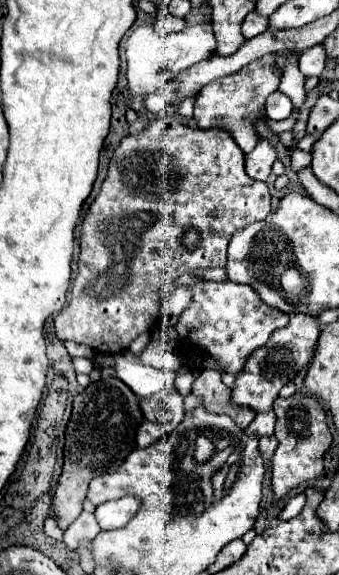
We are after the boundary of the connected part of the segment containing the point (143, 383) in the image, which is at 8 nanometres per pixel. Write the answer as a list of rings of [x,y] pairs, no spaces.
[[[123,350],[115,354],[117,376],[141,398],[151,398],[155,394],[179,394],[175,388],[175,374],[165,372],[147,364],[141,364],[133,352]]]

